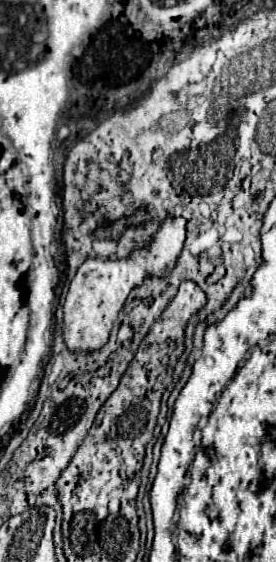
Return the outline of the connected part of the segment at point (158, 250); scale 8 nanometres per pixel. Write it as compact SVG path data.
M167 216L165 220L159 222L159 230L153 234L149 244L145 244L143 248L131 250L127 258L123 260L99 260L99 258L85 260L69 284L67 300L63 306L67 348L79 350L79 352L101 348L109 340L113 322L117 320L117 314L121 312L129 292L141 286L151 276L165 278L175 270L183 244L185 244L185 236L187 236L187 220L183 216Z

